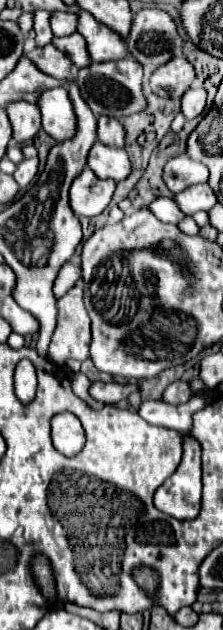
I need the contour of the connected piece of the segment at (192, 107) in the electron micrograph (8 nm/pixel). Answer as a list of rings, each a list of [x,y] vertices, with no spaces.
[[[191,87],[185,95],[183,95],[183,103],[181,103],[181,111],[187,119],[195,119],[197,115],[203,113],[207,105],[207,91],[203,87]]]

